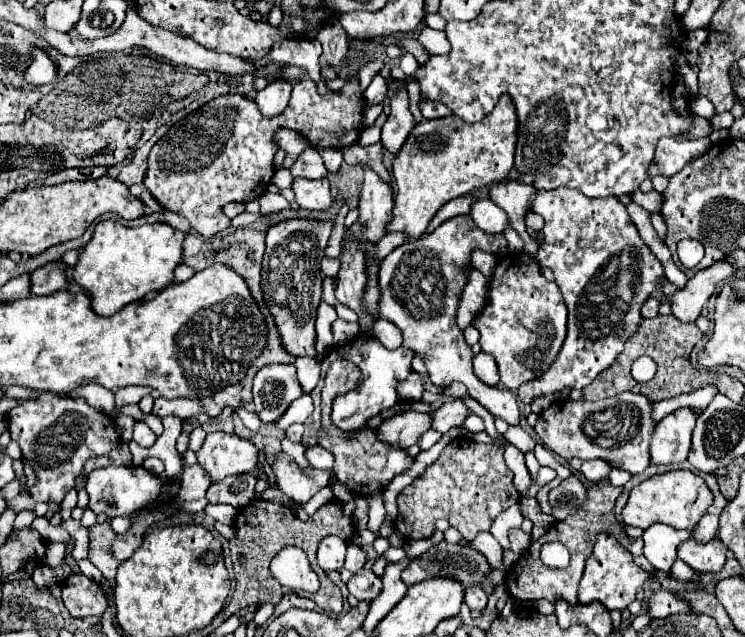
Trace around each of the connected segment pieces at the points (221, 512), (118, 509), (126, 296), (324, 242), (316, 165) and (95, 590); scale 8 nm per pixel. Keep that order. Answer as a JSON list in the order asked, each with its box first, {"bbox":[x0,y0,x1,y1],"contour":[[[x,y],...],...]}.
[{"bbox":[204,504,238,525],"contour":[[[210,504],[206,506],[204,512],[214,520],[222,522],[225,525],[233,525],[234,520],[236,519],[236,514],[238,511],[232,506],[227,504]]]},{"bbox":[86,466,164,518],"contour":[[[142,466],[100,468],[100,470],[94,470],[86,482],[86,490],[90,494],[88,508],[92,508],[96,514],[104,512],[106,516],[112,516],[112,518],[126,516],[126,514],[132,514],[140,508],[152,506],[160,498],[162,486],[164,486],[164,480],[160,476],[152,476],[152,472],[144,470]]]},{"bbox":[74,220,186,316],"contour":[[[102,220],[80,254],[74,268],[74,280],[92,296],[94,312],[112,316],[126,304],[140,300],[144,294],[164,290],[174,282],[174,270],[182,260],[184,238],[186,232],[166,222],[128,228],[116,220]]]},{"bbox":[262,218,334,358],"contour":[[[292,218],[278,222],[268,228],[266,234],[266,254],[262,262],[262,290],[266,304],[270,304],[270,312],[276,320],[276,326],[282,334],[282,342],[294,356],[310,356],[316,358],[316,308],[322,300],[322,272],[320,262],[324,258],[324,250],[328,246],[330,232],[334,228],[334,220],[310,220],[310,218]]]},{"bbox":[290,148,328,179],"contour":[[[306,148],[304,154],[296,160],[296,164],[290,168],[293,177],[319,179],[326,177],[328,172],[324,168],[324,162],[316,148]]]},{"bbox":[62,576,106,616],"contour":[[[68,576],[62,582],[62,600],[70,614],[102,616],[106,610],[106,596],[100,584],[86,576]]]}]

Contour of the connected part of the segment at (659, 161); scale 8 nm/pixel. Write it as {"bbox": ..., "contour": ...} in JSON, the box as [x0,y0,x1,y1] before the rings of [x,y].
{"bbox":[650,138,710,176],"contour":[[[662,138],[656,148],[654,162],[650,166],[650,174],[662,174],[662,176],[674,176],[694,160],[696,156],[702,156],[710,146],[710,138],[696,138],[696,140],[674,140],[674,138]]]}

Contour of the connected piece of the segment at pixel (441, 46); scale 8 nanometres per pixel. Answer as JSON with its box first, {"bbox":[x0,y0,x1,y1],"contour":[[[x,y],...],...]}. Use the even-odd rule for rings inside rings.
{"bbox":[418,26,450,56],"contour":[[[424,26],[418,34],[418,42],[424,46],[424,50],[434,56],[434,54],[446,54],[450,52],[450,42],[446,38],[446,32],[442,30],[432,30],[428,26]]]}

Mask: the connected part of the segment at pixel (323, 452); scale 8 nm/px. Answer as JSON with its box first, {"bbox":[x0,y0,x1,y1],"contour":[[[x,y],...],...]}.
{"bbox":[306,446,334,470],"contour":[[[308,446],[306,448],[306,458],[308,458],[308,462],[310,462],[310,466],[312,468],[322,468],[322,470],[332,470],[332,464],[334,464],[334,460],[332,460],[332,454],[326,450],[326,448],[322,448],[322,446]]]}

